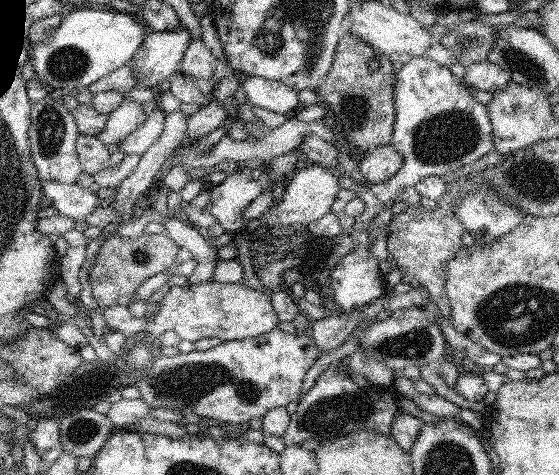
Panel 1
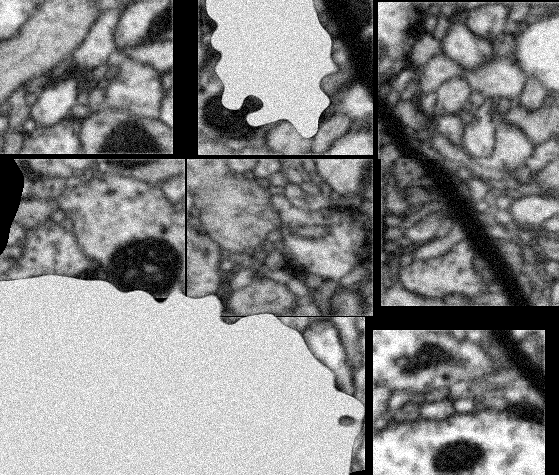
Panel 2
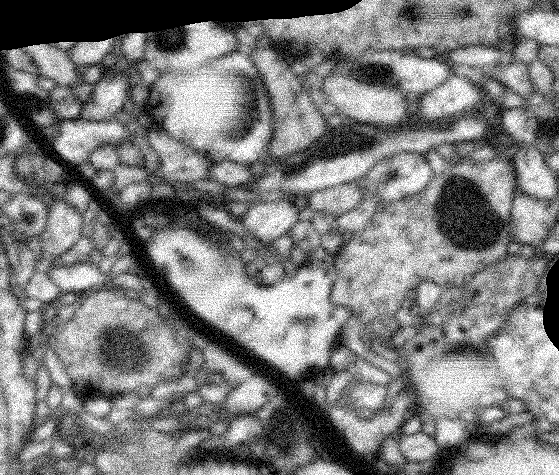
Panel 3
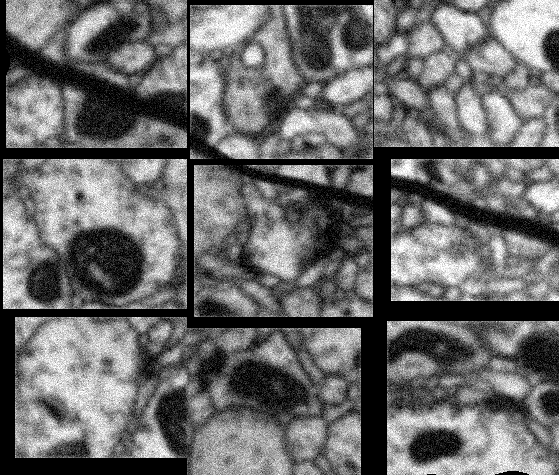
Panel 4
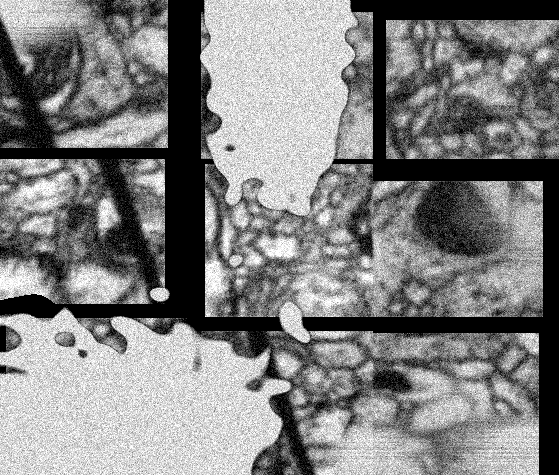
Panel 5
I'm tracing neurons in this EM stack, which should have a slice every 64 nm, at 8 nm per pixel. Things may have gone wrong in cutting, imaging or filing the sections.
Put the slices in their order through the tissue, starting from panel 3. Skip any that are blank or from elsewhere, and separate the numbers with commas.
3, 5, 2, 4, 1

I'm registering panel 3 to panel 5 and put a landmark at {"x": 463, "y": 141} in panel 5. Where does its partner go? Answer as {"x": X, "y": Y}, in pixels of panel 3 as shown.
{"x": 80, "y": 471}

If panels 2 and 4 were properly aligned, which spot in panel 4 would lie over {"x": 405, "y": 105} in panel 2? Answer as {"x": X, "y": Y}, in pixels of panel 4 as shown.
{"x": 388, "y": 72}

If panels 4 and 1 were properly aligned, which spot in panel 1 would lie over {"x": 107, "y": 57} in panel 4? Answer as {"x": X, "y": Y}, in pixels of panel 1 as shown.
{"x": 517, "y": 76}

